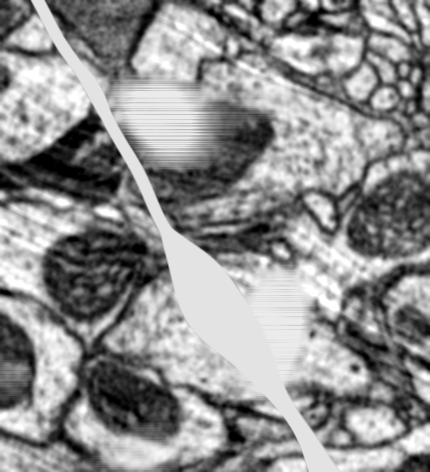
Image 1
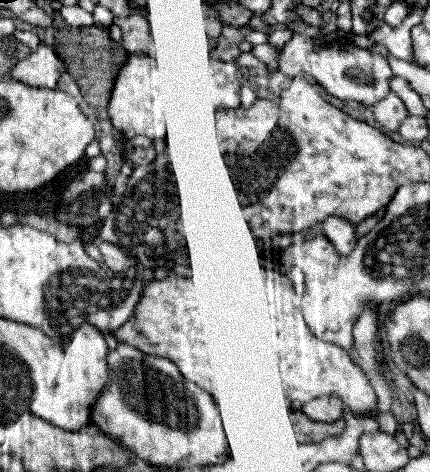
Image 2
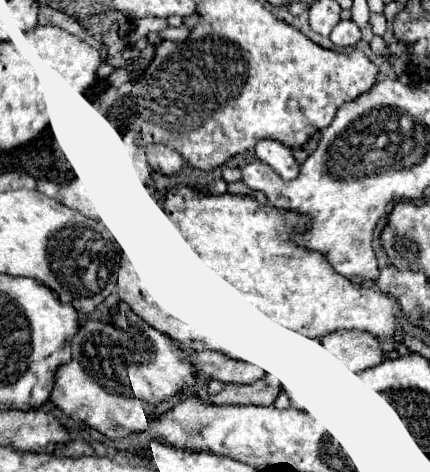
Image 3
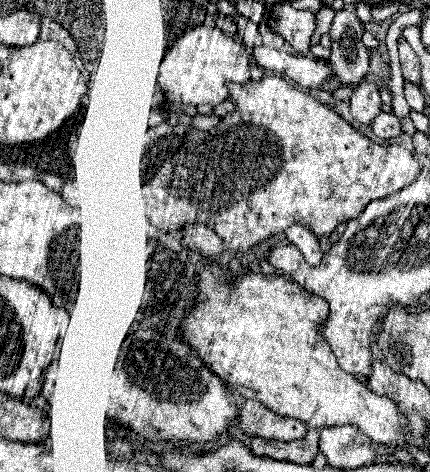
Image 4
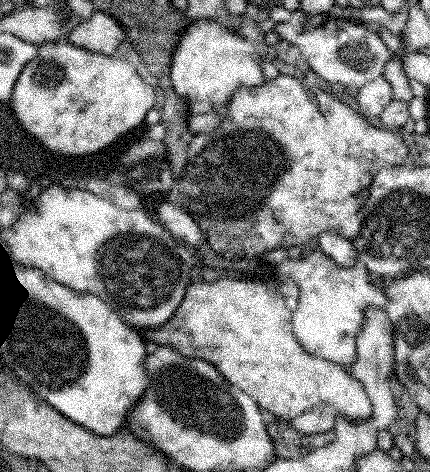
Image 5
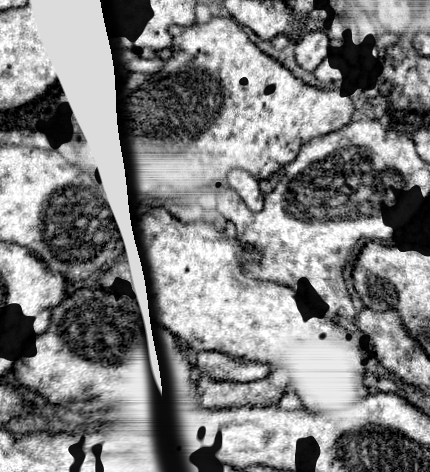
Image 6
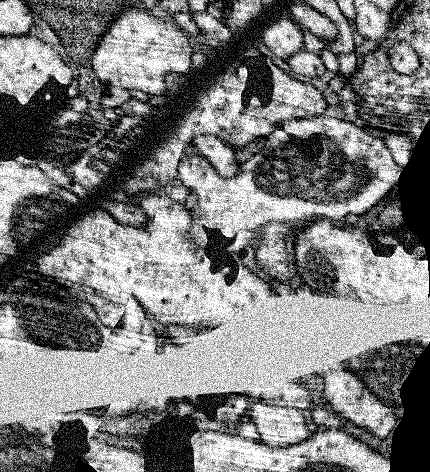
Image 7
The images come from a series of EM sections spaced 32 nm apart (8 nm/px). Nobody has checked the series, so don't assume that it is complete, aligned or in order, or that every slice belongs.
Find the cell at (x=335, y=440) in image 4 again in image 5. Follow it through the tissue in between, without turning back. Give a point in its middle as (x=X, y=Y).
(x=377, y=471)

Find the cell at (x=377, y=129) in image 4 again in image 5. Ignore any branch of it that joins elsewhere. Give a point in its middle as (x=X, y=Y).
(x=396, y=114)

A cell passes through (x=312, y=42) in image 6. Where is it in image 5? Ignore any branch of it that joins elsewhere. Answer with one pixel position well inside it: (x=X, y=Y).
(x=374, y=97)

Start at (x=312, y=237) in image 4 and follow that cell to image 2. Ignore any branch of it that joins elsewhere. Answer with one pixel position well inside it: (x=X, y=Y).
(x=343, y=235)

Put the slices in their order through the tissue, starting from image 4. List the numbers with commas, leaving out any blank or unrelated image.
4, 3, 6, 7, 1, 2, 5

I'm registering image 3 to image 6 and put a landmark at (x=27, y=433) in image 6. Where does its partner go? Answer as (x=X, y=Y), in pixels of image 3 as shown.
(x=82, y=461)

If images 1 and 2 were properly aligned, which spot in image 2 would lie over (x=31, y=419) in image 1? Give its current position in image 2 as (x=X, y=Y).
(x=58, y=403)

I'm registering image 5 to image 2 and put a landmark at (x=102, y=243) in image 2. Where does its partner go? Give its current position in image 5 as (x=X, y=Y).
(x=166, y=209)

